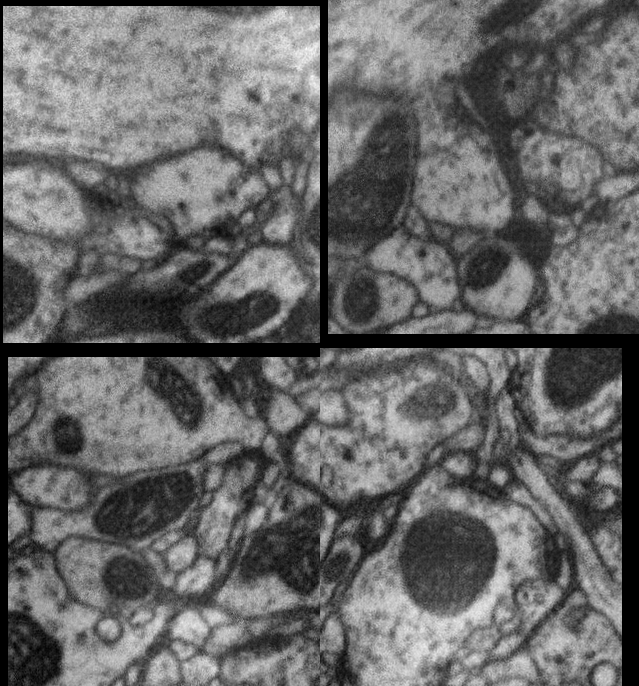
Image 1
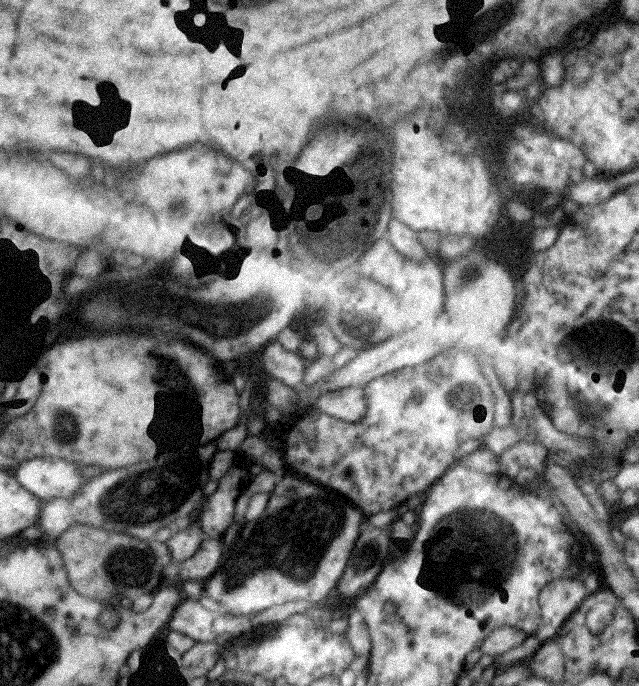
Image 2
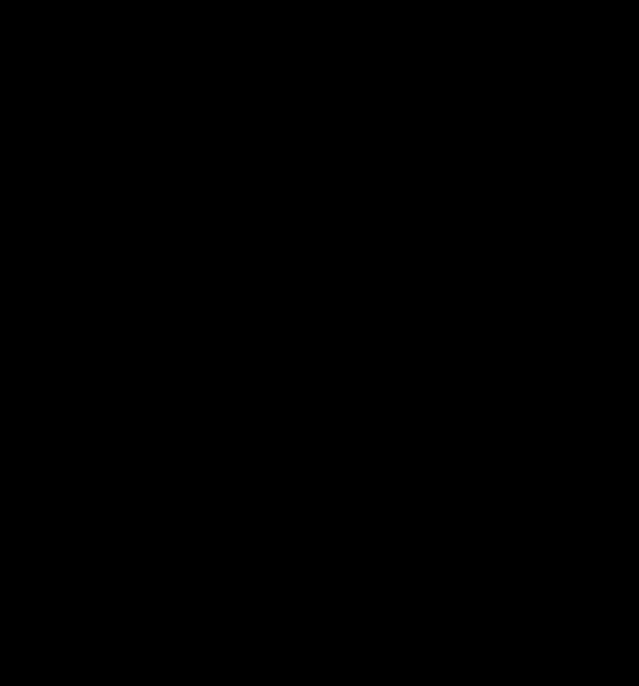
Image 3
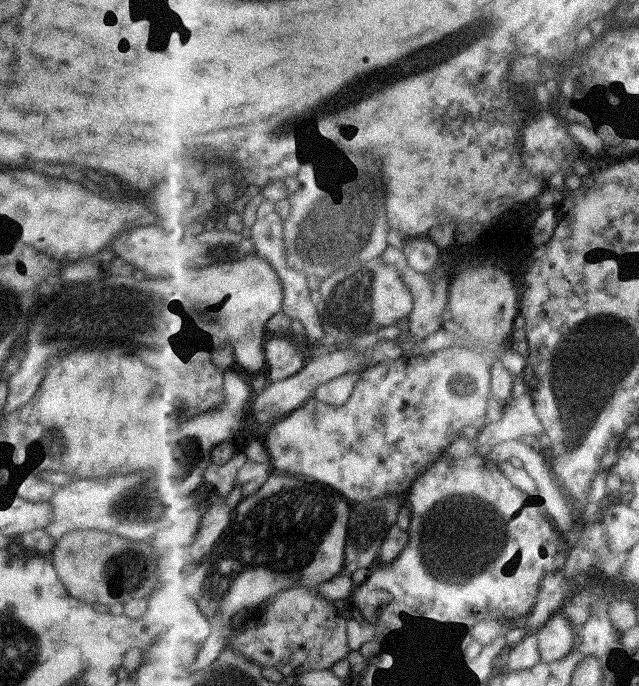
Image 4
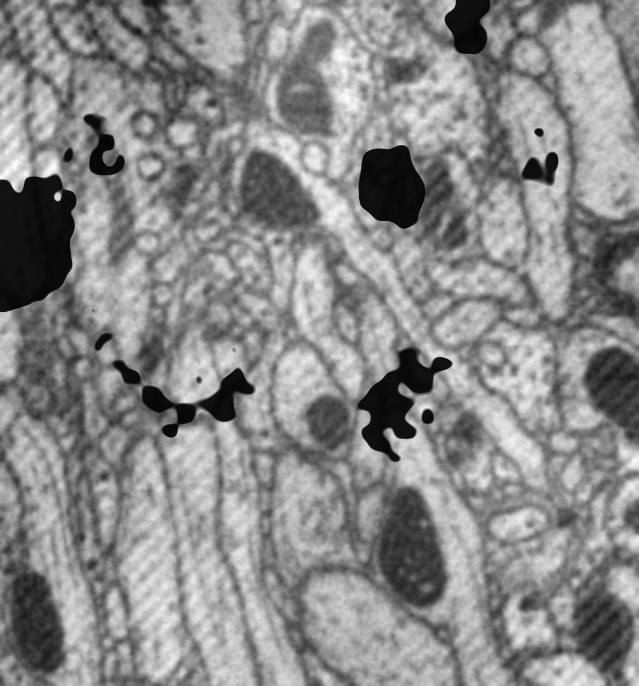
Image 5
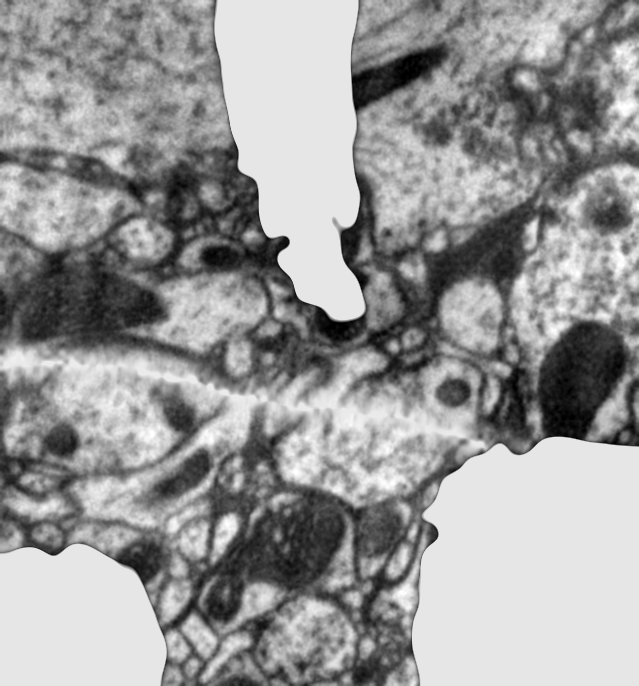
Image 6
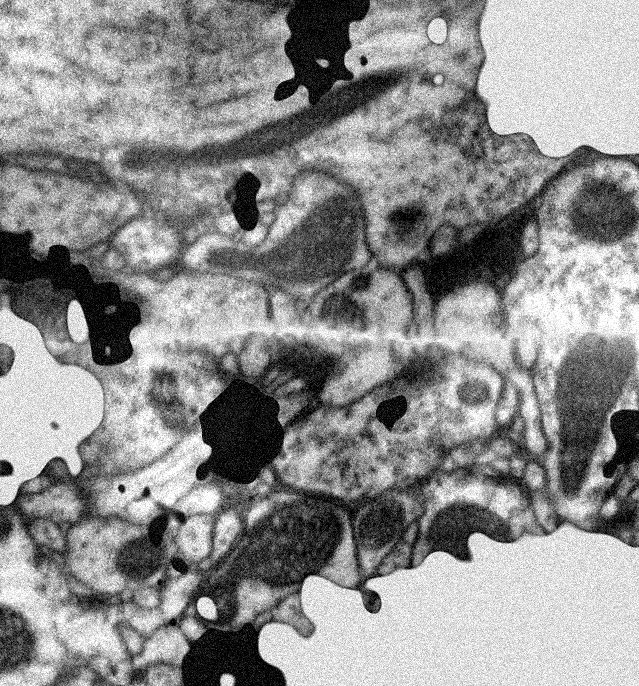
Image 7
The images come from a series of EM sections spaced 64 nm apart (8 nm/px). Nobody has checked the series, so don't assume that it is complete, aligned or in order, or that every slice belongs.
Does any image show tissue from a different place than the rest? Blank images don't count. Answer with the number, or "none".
5

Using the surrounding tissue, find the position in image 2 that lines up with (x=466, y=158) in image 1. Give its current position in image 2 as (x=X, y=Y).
(x=450, y=164)

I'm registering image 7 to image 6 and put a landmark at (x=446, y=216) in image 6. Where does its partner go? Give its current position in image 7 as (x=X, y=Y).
(x=447, y=218)

